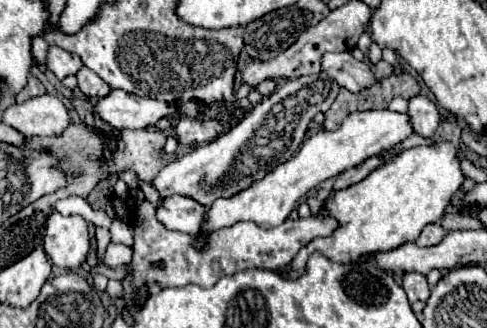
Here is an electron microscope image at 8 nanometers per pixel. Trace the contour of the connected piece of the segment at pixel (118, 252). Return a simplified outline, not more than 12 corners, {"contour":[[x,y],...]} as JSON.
{"contour":[[109,243],[103,263],[123,267],[131,263],[129,245]]}

